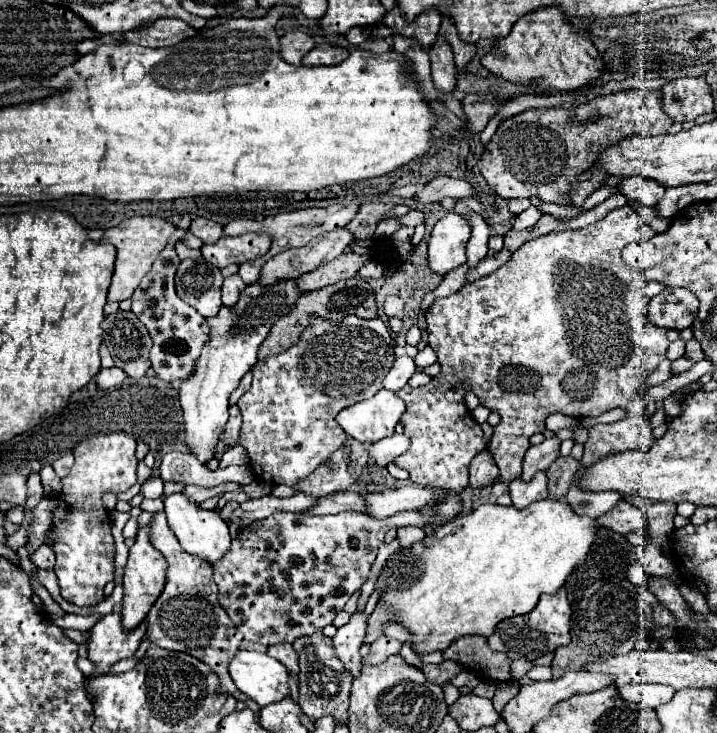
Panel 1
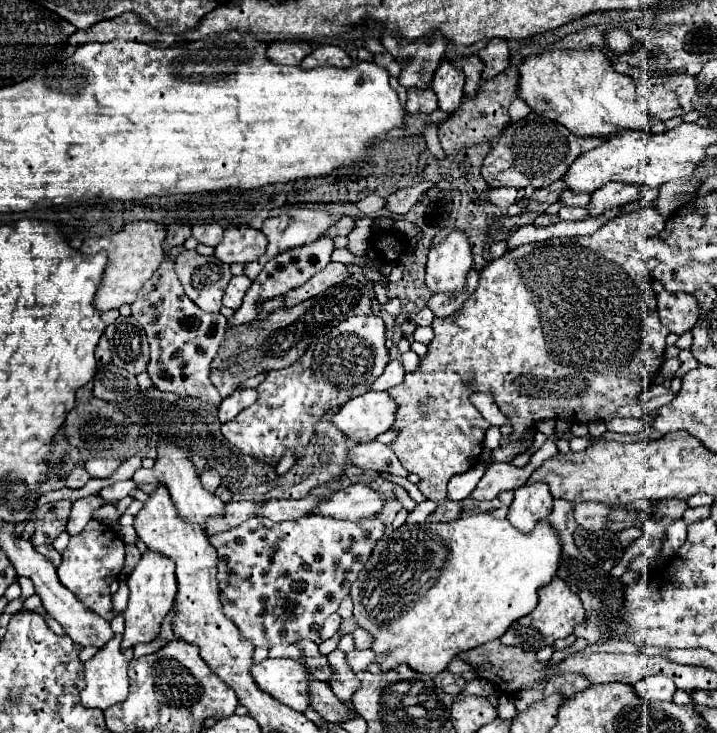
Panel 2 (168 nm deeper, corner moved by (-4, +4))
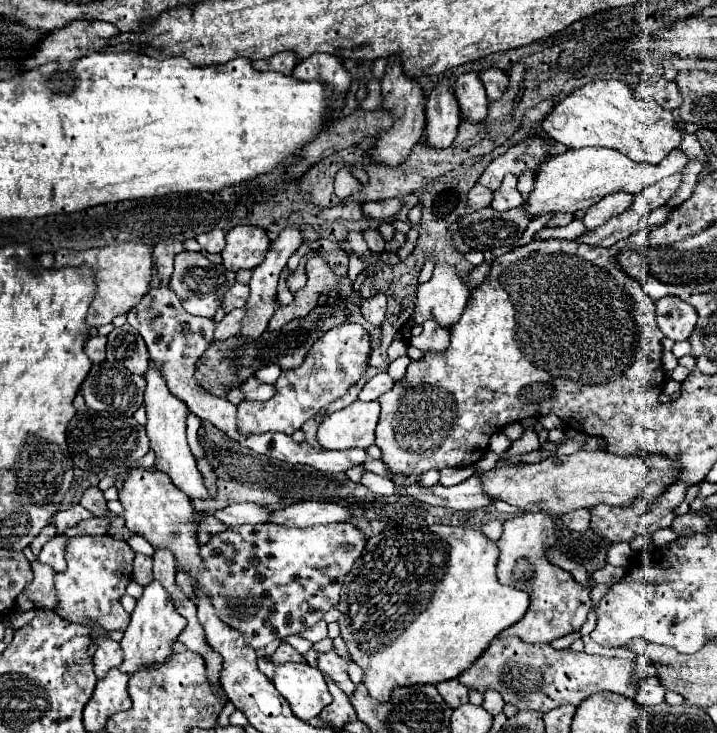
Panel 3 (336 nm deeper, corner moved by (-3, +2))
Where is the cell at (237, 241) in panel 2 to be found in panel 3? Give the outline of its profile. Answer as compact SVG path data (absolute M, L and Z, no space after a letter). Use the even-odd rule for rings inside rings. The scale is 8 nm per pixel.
M240 225L226 233L226 249L222 251L222 263L230 271L254 269L264 261L270 249L270 239L264 229L254 225Z

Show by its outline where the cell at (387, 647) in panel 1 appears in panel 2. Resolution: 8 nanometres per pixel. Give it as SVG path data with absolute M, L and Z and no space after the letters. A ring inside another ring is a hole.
M367 649L367 651L349 651L349 653L347 653L347 663L349 663L349 667L351 667L355 673L365 671L367 665L373 663L373 661L375 661L375 655L373 655L371 649Z

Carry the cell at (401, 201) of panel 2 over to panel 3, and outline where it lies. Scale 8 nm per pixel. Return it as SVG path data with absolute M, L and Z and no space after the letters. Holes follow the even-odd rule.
M382 199L382 201L370 201L362 205L364 213L372 219L392 219L394 215L400 213L402 209L402 199Z

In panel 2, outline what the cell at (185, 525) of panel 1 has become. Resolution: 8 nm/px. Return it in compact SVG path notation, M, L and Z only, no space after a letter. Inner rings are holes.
M159 443L157 445L157 463L153 469L138 469L133 473L131 481L135 481L136 484L151 484L151 483L165 483L169 493L171 493L171 499L175 503L175 507L179 509L179 515L187 521L187 523L197 523L197 525L205 525L207 519L211 515L221 515L223 513L223 501L209 493L201 481L199 481L199 475L197 475L197 469L191 461L191 455L175 445L175 443Z

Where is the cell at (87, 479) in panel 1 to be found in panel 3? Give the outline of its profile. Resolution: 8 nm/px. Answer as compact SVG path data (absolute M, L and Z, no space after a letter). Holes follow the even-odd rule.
M108 535L72 537L66 547L68 569L56 573L54 577L58 591L58 615L70 623L92 619L106 631L124 631L128 627L130 615L120 605L120 597L130 583L134 555L136 553L128 547L126 541L118 541Z

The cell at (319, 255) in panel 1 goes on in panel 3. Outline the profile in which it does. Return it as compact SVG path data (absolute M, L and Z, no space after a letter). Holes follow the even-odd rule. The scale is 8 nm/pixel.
M234 309L230 315L226 315L226 317L218 323L218 327L216 327L216 331L214 331L214 339L218 341L218 339L228 339L228 337L232 337L232 335L238 335L240 329L242 329L244 317L246 317L246 309Z

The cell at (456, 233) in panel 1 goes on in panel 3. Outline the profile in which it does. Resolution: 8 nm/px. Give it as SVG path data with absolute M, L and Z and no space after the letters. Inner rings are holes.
M448 263L434 267L430 281L418 285L414 321L422 323L426 319L436 319L442 327L452 327L468 303L470 289Z

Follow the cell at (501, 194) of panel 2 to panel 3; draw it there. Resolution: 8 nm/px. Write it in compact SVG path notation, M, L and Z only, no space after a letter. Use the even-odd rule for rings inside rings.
M474 185L474 189L468 195L468 207L472 211L480 211L484 207L490 207L492 197L494 197L494 191L490 191L490 189L482 187L482 185Z

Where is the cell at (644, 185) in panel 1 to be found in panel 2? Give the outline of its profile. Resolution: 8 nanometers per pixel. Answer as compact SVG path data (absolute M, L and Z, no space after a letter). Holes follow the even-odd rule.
M607 183L607 187L601 187L591 195L591 201L587 205L589 217L599 217L609 209L623 207L637 199L639 199L639 187L627 187L623 183Z

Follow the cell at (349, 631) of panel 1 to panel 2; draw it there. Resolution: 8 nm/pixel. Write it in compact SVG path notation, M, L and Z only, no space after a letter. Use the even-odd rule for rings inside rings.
M333 651L329 653L327 657L331 669L333 669L333 677L329 681L329 687L331 691L335 693L335 697L343 703L349 703L351 701L351 695L355 693L355 689L359 687L359 679L355 677L355 673L351 671L351 667L347 667L347 661L345 661L345 653L341 651Z

